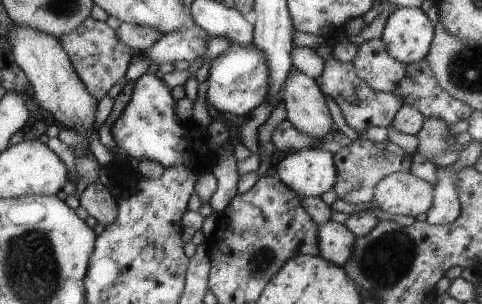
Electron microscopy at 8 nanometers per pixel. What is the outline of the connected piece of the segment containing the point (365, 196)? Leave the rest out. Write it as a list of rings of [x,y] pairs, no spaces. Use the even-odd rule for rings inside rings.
[[[357,138],[348,146],[334,154],[339,176],[333,189],[339,199],[351,204],[369,204],[374,200],[374,189],[386,176],[401,171],[409,173],[411,164],[418,159],[418,155],[409,154],[390,141],[372,142],[366,138]]]

